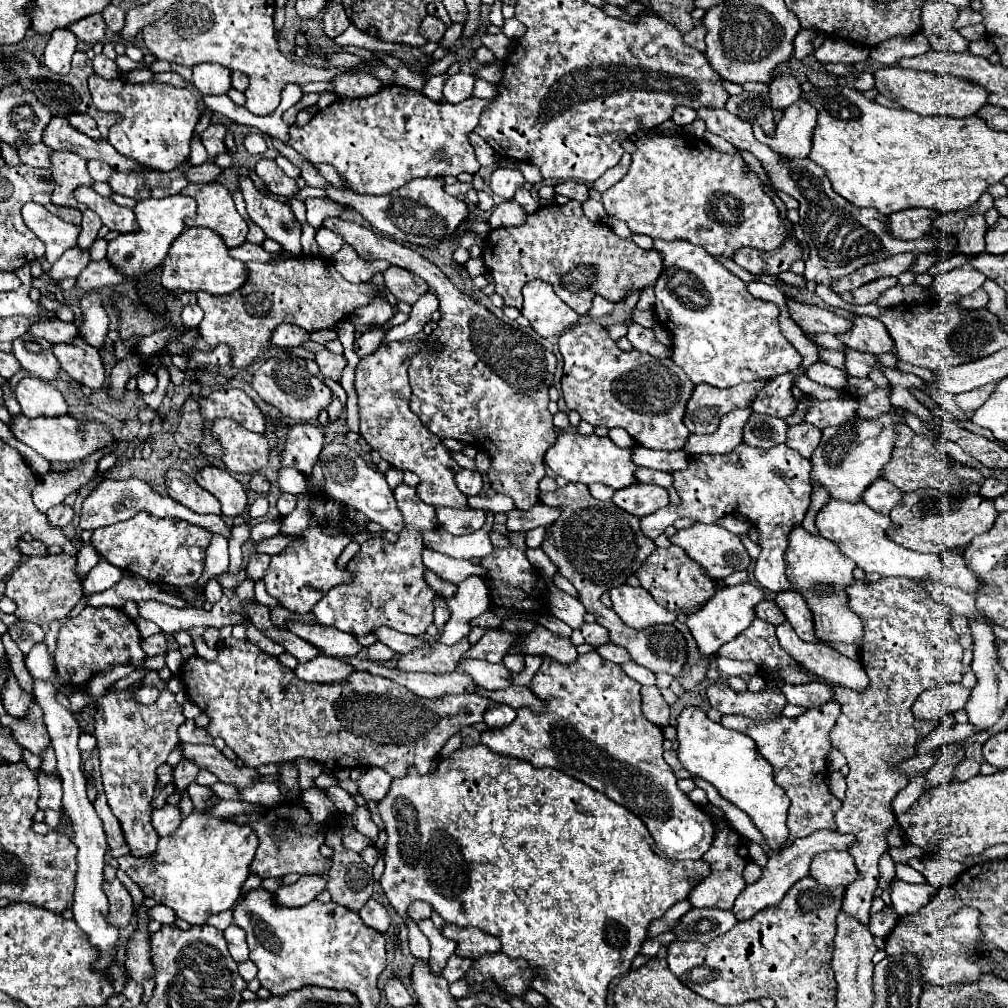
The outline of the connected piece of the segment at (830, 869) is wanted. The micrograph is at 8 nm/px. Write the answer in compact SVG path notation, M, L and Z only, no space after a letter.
M826 851L813 857L809 877L827 887L847 887L857 879L857 867L848 851Z

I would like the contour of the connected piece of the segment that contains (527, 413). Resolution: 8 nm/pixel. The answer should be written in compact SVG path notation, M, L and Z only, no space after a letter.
M339 217L325 219L323 227L341 235L361 259L385 259L427 281L429 291L439 299L441 313L439 327L431 333L431 339L437 339L443 349L411 355L411 411L433 435L451 437L485 451L491 457L487 473L491 489L509 495L517 509L529 511L539 501L537 483L545 477L543 455L557 439L551 423L553 415L547 409L547 391L555 377L555 355L461 293L437 265L417 251Z

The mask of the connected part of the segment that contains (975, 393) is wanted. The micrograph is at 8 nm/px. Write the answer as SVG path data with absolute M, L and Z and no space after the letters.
M989 383L989 385L985 385L985 387L973 389L973 391L969 391L969 393L959 393L959 395L955 397L955 401L959 403L959 407L961 407L963 411L975 411L975 409L979 409L979 407L989 399L989 395L993 393L993 385L995 385L995 383Z

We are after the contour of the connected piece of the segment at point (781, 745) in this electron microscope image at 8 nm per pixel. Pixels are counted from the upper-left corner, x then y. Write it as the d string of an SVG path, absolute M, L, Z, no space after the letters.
M825 703L793 719L789 717L751 719L747 715L723 715L721 719L721 725L737 729L749 735L757 743L757 751L761 751L761 757L765 757L773 767L777 785L783 787L785 795L791 799L787 815L787 827L789 827L787 845L793 839L811 835L813 831L835 829L833 815L841 807L841 801L829 793L829 787L825 785L825 775L827 775L827 753L831 749L829 731L833 729L839 713L841 707L837 707L837 703Z

